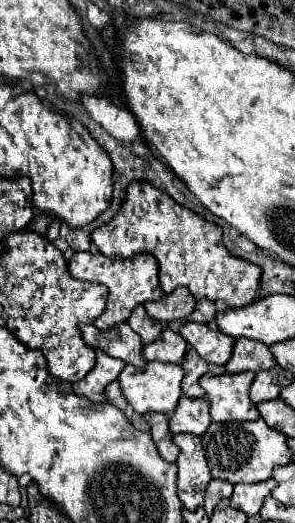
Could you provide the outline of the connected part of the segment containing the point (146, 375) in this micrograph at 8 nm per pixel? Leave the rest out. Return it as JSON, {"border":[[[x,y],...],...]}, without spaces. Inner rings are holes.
{"border":[[[147,362],[145,370],[139,370],[135,366],[125,366],[119,374],[121,390],[127,402],[139,412],[163,412],[169,414],[175,410],[179,396],[181,396],[181,380],[183,380],[183,368],[181,364],[165,364],[165,362]]]}

